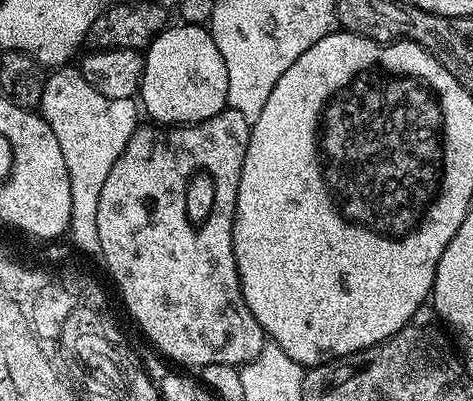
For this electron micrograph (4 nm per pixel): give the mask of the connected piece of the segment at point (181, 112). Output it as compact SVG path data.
M181 22L175 23L176 26L167 26L166 29L155 36L144 49L144 59L142 62L142 81L138 87L136 96L140 101L140 108L143 113L146 112L151 116L153 123L158 126L185 126L187 124L199 124L208 118L212 118L216 114L224 111L228 105L226 99L228 98L228 66L224 66L224 58L220 58L220 50L216 50L216 42L212 38L209 27L200 24L183 24Z

